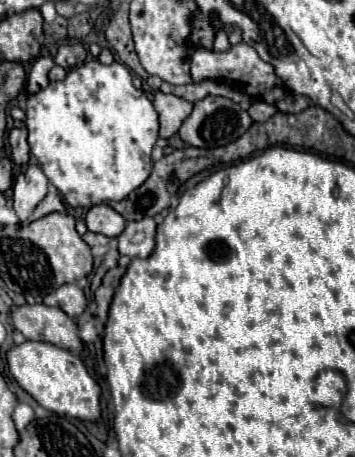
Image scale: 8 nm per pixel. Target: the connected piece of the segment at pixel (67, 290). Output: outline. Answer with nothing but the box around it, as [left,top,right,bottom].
[43,283,87,319]

